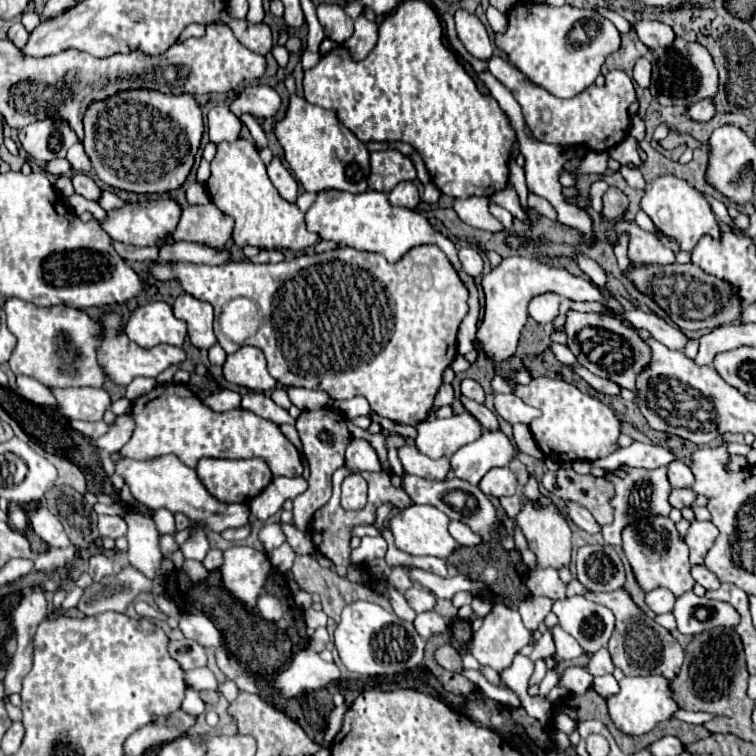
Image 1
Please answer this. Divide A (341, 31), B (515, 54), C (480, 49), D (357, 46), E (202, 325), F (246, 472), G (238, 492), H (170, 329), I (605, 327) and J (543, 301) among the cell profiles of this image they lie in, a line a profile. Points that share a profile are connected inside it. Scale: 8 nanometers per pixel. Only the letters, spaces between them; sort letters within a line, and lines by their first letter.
A
B
C
D
E
F G
H
I
J

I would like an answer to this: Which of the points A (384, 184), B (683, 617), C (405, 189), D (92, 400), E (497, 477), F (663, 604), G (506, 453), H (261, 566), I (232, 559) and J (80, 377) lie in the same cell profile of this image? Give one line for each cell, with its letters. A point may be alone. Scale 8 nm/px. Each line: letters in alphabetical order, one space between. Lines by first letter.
A
B
C
D
E
F
G
H I
J

